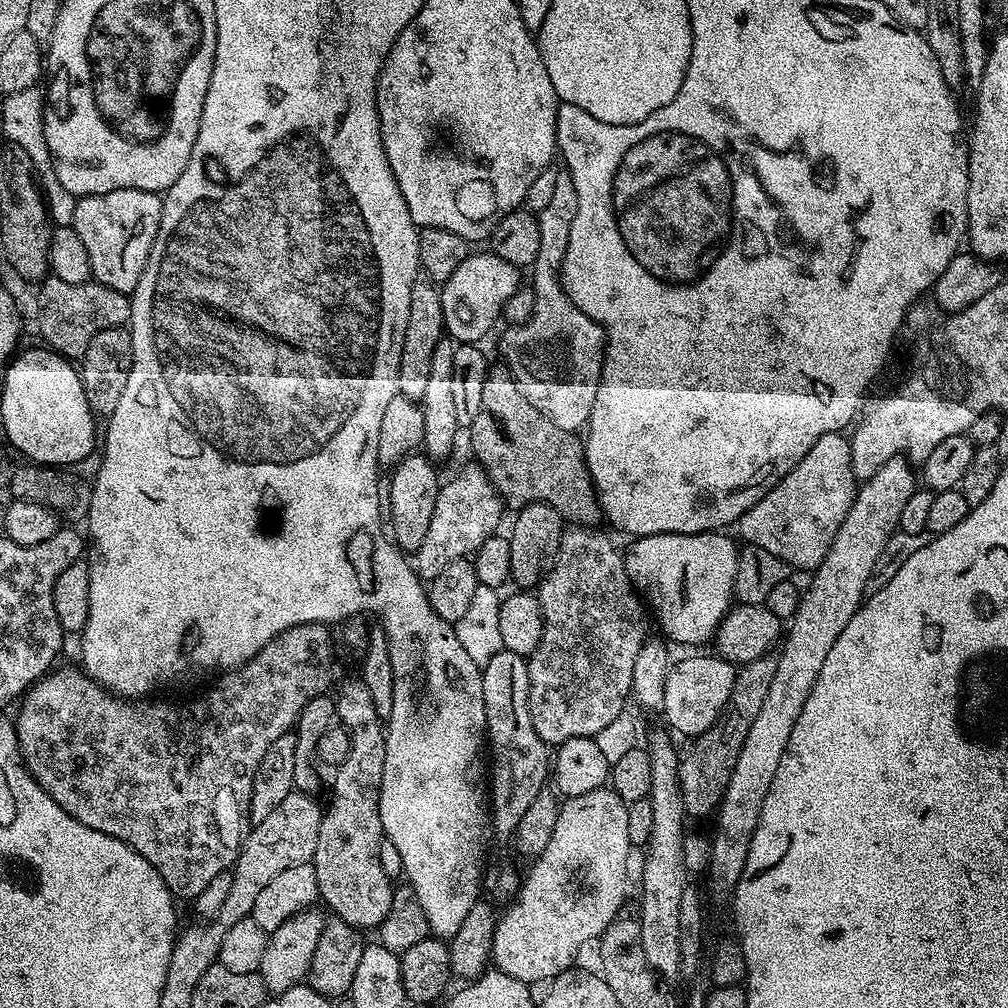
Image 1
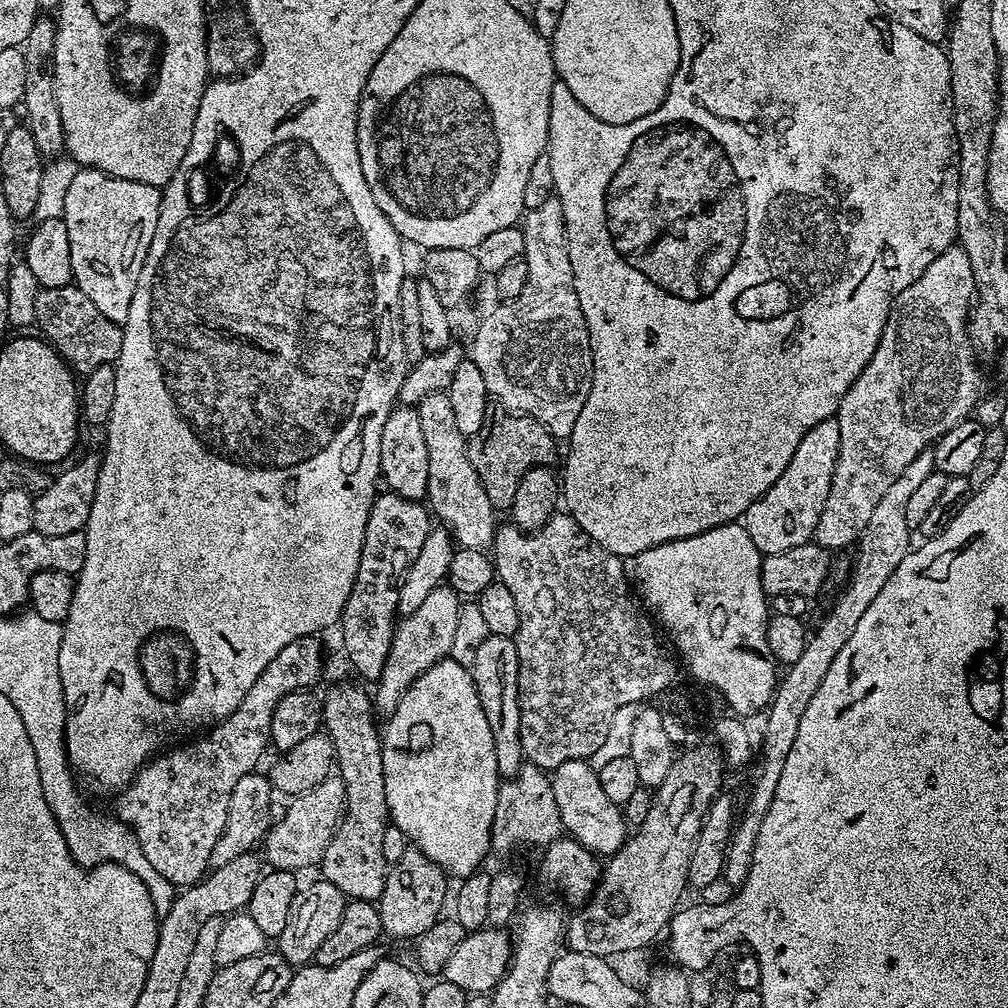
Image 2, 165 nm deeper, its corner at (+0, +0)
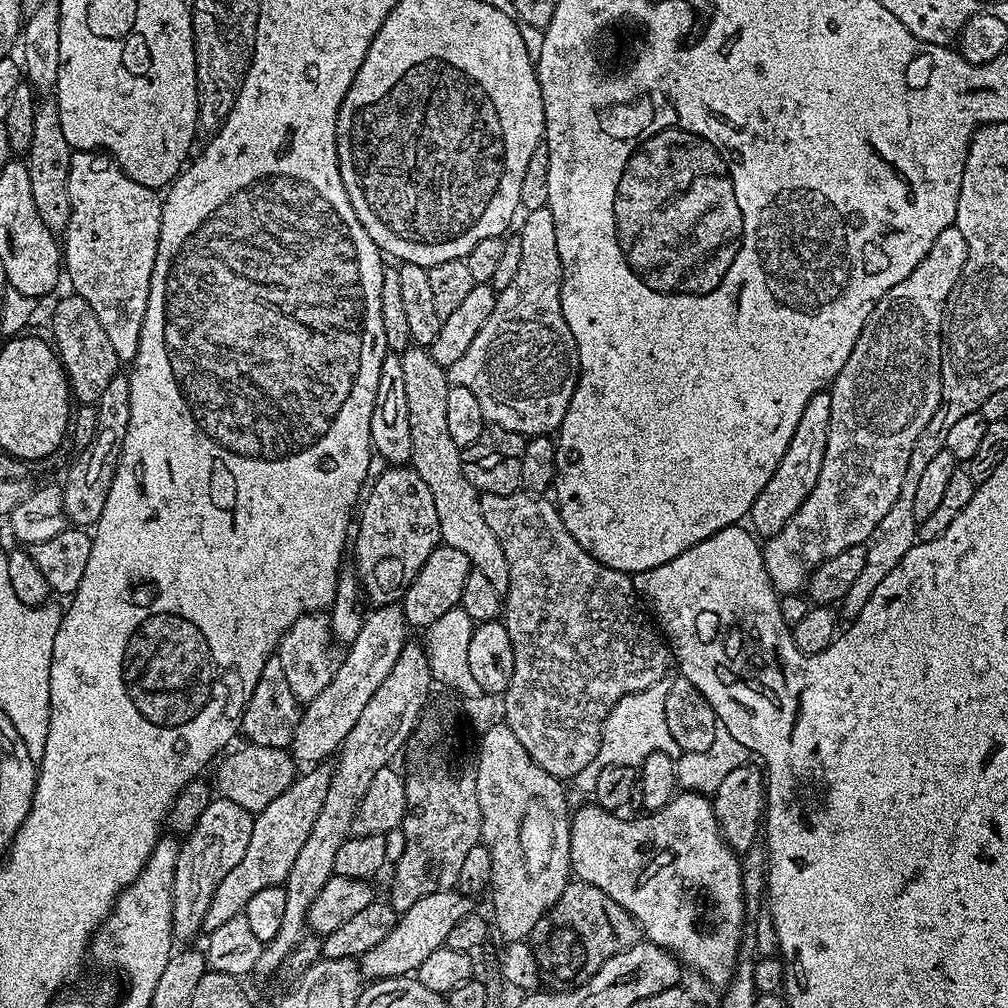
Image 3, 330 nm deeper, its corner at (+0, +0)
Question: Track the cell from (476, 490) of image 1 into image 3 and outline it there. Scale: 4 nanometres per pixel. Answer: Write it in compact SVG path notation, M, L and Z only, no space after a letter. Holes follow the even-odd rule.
M382 604L373 607L371 611L365 615L362 630L358 630L358 638L354 638L354 642L347 645L340 663L336 665L334 678L330 678L326 690L322 690L322 694L303 705L300 721L290 745L292 758L297 765L323 765L327 761L324 759L328 755L331 757L339 749L346 734L354 730L354 722L358 722L366 702L370 702L371 696L378 691L378 686L382 686L386 674L394 670L398 654L402 654L409 639L410 627L401 605Z

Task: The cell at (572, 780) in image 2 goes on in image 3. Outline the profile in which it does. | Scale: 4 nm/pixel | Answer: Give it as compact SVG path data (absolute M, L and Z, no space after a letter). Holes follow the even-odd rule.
M681 791L672 797L672 800L662 806L659 812L648 812L644 816L636 816L633 820L627 820L624 814L615 812L607 812L605 808L601 808L595 802L589 802L585 808L580 808L571 813L570 823L570 862L572 863L572 876L577 880L586 882L590 886L598 886L598 890L602 890L602 894L606 894L610 898L614 898L614 902L618 902L618 906L622 906L622 910L626 910L636 919L640 925L640 931L643 939L650 944L657 944L660 948L666 948L669 952L675 954L681 965L685 969L693 968L696 972L701 972L717 990L723 989L732 981L732 975L736 969L736 956L741 950L744 936L744 916L746 917L746 909L744 907L744 891L742 890L742 870L740 869L742 860L737 853L732 851L729 844L724 841L720 833L718 822L714 818L714 810L712 809L712 801L707 795L698 792Z

